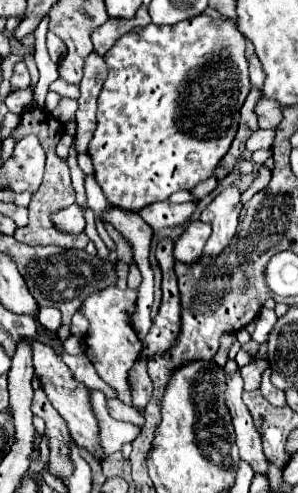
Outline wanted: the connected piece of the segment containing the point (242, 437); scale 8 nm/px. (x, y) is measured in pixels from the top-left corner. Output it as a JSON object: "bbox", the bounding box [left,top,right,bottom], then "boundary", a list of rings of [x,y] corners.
{"bbox":[225,373,269,475],"boundary":[[[239,373],[229,375],[227,377],[227,391],[225,391],[225,403],[229,407],[229,413],[233,417],[233,427],[235,427],[235,435],[237,435],[237,447],[239,447],[239,455],[243,461],[247,461],[255,473],[267,475],[269,471],[269,463],[267,457],[263,453],[263,445],[261,445],[261,435],[255,429],[255,425],[251,423],[251,415],[245,407],[245,403],[241,401],[241,393],[243,393],[243,379]]]}

